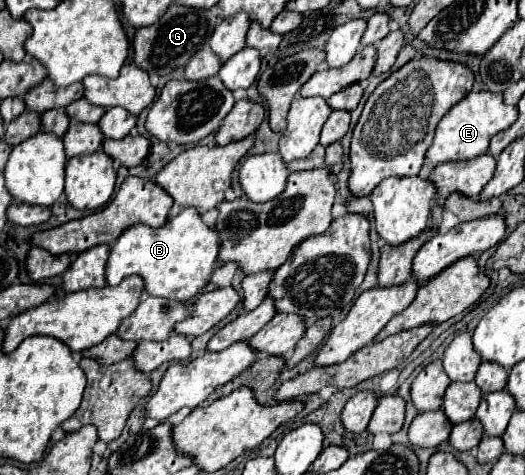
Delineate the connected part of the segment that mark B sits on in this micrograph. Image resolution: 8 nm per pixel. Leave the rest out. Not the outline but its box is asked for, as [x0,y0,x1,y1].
[106,209,218,303]

